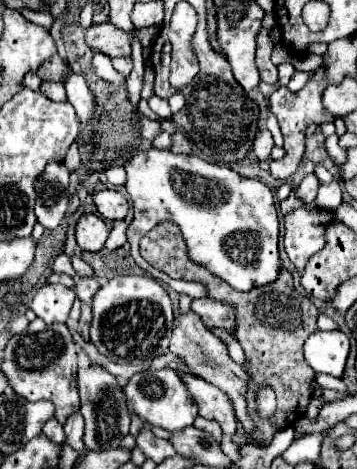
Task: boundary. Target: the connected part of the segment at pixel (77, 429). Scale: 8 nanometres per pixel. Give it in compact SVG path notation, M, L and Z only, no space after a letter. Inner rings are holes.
M76 411L74 415L68 417L68 421L64 423L64 433L66 433L66 443L80 451L80 453L86 453L84 447L82 447L82 433L84 433L84 421L82 421L82 415Z

